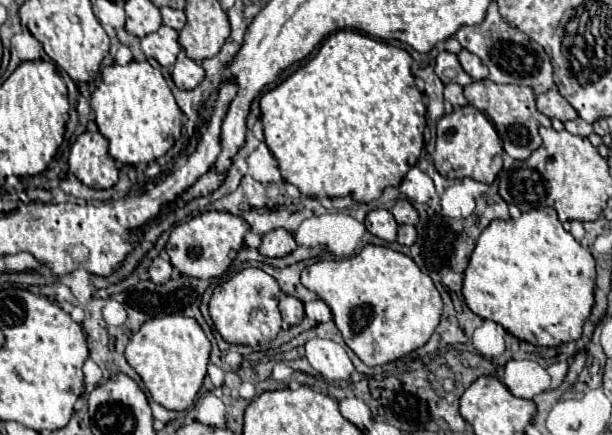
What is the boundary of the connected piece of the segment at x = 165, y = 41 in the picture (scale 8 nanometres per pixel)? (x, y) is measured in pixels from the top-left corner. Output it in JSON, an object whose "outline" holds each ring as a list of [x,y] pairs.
{"outline":[[[161,25],[159,31],[141,37],[141,49],[147,57],[157,59],[159,65],[169,69],[169,67],[173,67],[173,63],[177,59],[177,53],[181,51],[179,33],[173,27]]]}

